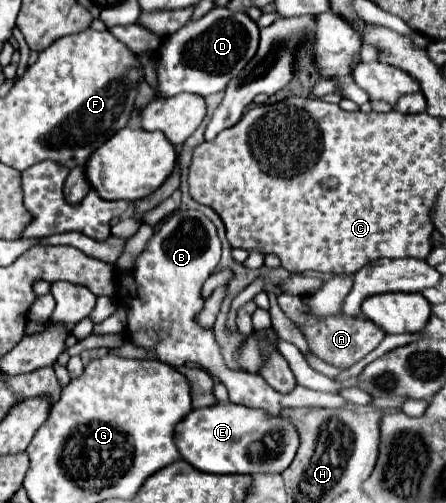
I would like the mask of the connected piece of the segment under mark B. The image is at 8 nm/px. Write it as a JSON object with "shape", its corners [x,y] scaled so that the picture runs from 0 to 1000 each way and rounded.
{"shape":[[[395,421],[377,429],[354,465],[345,461],[332,493],[305,513],[300,537],[269,553],[265,600],[287,612],[287,672],[300,688],[345,704],[350,716],[390,732],[417,720],[448,724],[475,748],[489,748],[516,779],[516,799],[565,811],[592,811],[610,827],[623,827],[637,807],[722,807],[771,811],[780,799],[762,783],[709,779],[682,767],[664,767],[650,783],[619,779],[583,744],[516,736],[493,704],[475,652],[444,644],[444,624],[457,612],[453,565],[480,541],[493,517],[493,473],[480,445],[444,421],[435,433],[395,433]]]}

